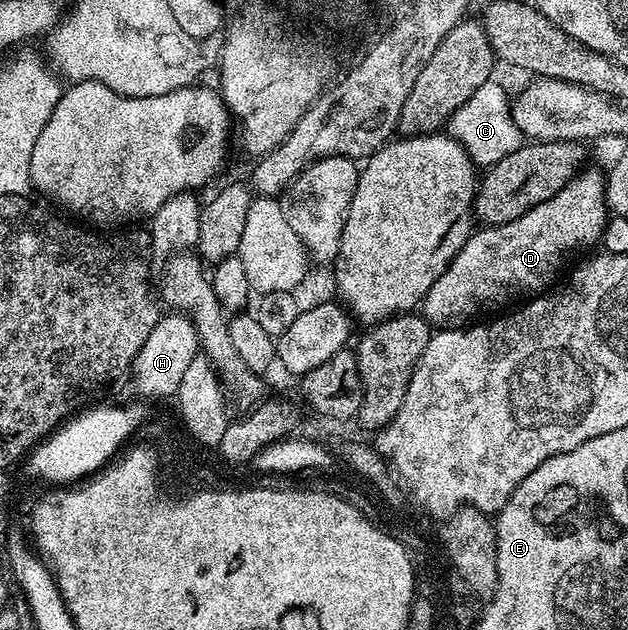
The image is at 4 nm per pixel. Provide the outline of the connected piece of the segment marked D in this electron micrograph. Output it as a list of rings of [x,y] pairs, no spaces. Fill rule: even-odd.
[[[590,167],[576,173],[575,178],[565,188],[553,195],[545,203],[525,211],[521,219],[513,219],[513,223],[492,225],[472,232],[471,238],[461,247],[461,251],[449,263],[449,267],[429,287],[421,302],[422,316],[439,329],[461,329],[474,322],[482,309],[495,309],[498,305],[507,305],[510,301],[531,299],[542,294],[543,289],[563,269],[570,253],[578,249],[587,249],[590,245],[598,246],[603,236],[603,228],[607,225],[609,206],[605,200],[605,177]]]

